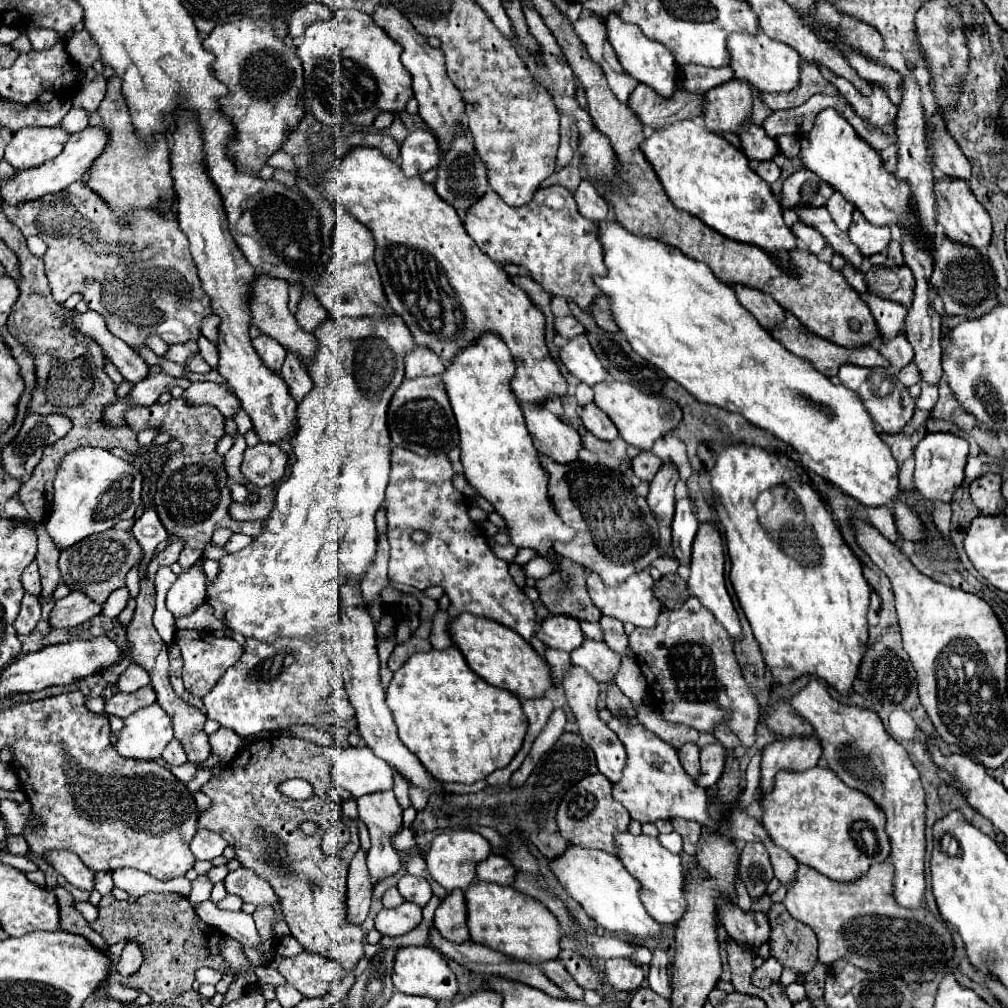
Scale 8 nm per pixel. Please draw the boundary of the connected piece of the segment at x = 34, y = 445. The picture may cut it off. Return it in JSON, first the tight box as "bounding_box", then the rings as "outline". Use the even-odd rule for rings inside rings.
{"bounding_box":[1,414,71,478],"outline":[[[27,414],[19,434],[7,446],[3,446],[1,452],[3,470],[15,478],[31,474],[41,460],[43,448],[63,438],[69,430],[71,420],[67,416]]]}

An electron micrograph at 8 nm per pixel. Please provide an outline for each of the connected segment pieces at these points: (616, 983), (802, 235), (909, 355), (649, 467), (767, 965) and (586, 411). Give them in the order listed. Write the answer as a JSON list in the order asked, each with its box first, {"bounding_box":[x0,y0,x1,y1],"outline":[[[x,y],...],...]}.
[{"bounding_box":[603,958,643,992],"outline":[[[611,958],[611,960],[605,960],[603,966],[605,966],[605,972],[607,972],[609,984],[617,990],[633,992],[643,982],[643,970],[633,960]]]},{"bounding_box":[791,222,825,254],"outline":[[[795,222],[795,224],[791,226],[791,230],[793,230],[795,238],[797,238],[811,254],[819,254],[819,252],[825,248],[825,238],[823,238],[815,228],[811,228],[811,226],[803,224],[803,222]]]},{"bounding_box":[879,334,913,368],"outline":[[[903,334],[885,340],[883,344],[879,344],[879,352],[891,362],[891,366],[895,368],[903,368],[913,360],[913,348],[907,342],[907,338]]]},{"bounding_box":[633,452,663,482],"outline":[[[641,452],[637,458],[633,458],[633,472],[639,480],[643,482],[651,482],[655,478],[655,474],[659,472],[659,468],[663,466],[663,460],[657,458],[653,452]]]},{"bounding_box":[753,958,783,988],"outline":[[[767,958],[759,970],[765,970],[767,978],[763,978],[763,980],[757,980],[757,976],[753,976],[753,982],[755,982],[757,986],[761,986],[761,988],[763,988],[763,986],[767,986],[769,982],[777,982],[777,980],[779,980],[779,976],[781,976],[781,970],[783,970],[783,964],[779,964],[777,960],[771,960],[771,958]]]},{"bounding_box":[581,404,619,440],"outline":[[[587,404],[581,408],[581,420],[583,420],[585,428],[599,440],[615,440],[619,434],[615,424],[607,418],[607,414],[603,410],[595,408],[595,404]]]}]

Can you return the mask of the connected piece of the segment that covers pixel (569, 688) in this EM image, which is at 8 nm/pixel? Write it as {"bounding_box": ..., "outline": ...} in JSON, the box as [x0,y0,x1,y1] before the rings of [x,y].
{"bounding_box":[563,668,627,784],"outline":[[[571,668],[571,672],[565,674],[563,678],[563,688],[565,688],[565,696],[567,696],[567,702],[577,718],[577,724],[579,724],[579,734],[581,738],[593,748],[595,752],[595,758],[597,758],[597,766],[599,766],[599,772],[603,776],[607,776],[607,780],[611,780],[611,784],[619,784],[621,776],[623,776],[623,768],[627,764],[627,756],[625,756],[625,748],[621,744],[621,740],[617,738],[617,734],[597,716],[597,708],[595,708],[595,700],[597,700],[597,694],[599,694],[599,684],[583,670],[583,668]]]}

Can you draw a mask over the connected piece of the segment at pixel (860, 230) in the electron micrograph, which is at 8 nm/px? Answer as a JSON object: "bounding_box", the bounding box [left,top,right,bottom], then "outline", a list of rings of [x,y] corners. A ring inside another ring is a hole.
{"bounding_box":[849,210,891,256],"outline":[[[855,210],[853,222],[849,228],[851,242],[861,250],[863,256],[873,256],[877,252],[883,252],[891,242],[891,228],[889,226],[875,226],[867,222],[867,218]]]}

